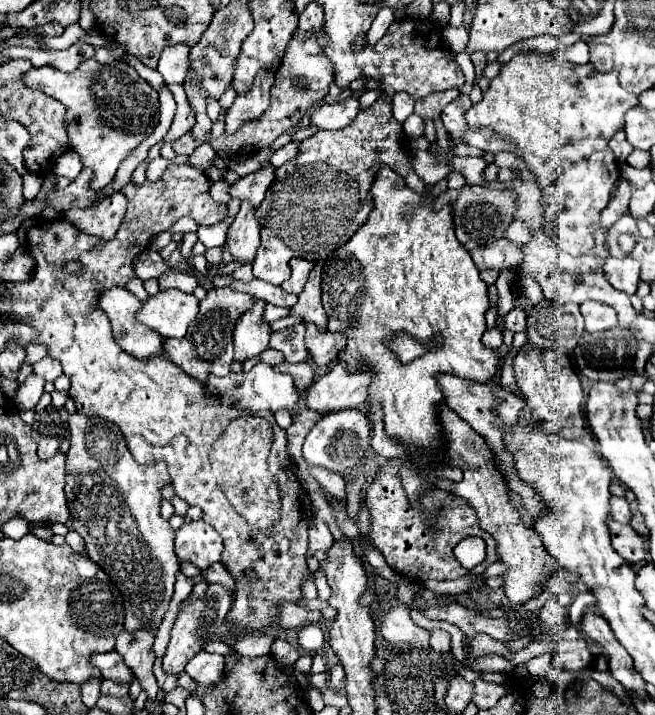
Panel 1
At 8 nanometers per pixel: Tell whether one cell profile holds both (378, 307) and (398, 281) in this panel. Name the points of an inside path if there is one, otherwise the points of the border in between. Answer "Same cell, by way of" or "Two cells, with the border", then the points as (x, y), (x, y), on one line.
Same cell, by way of (387, 299)

